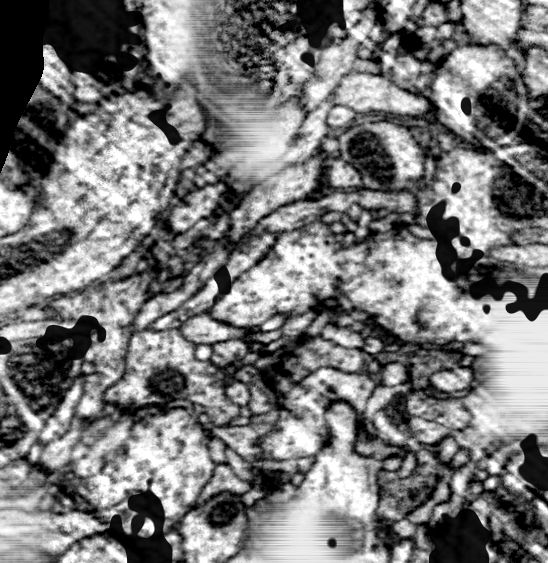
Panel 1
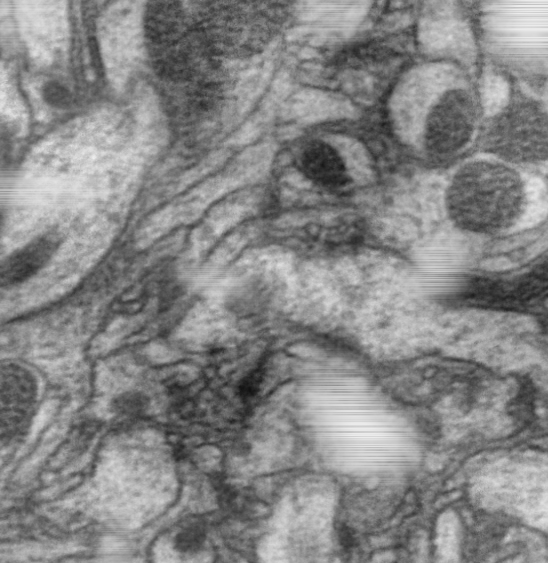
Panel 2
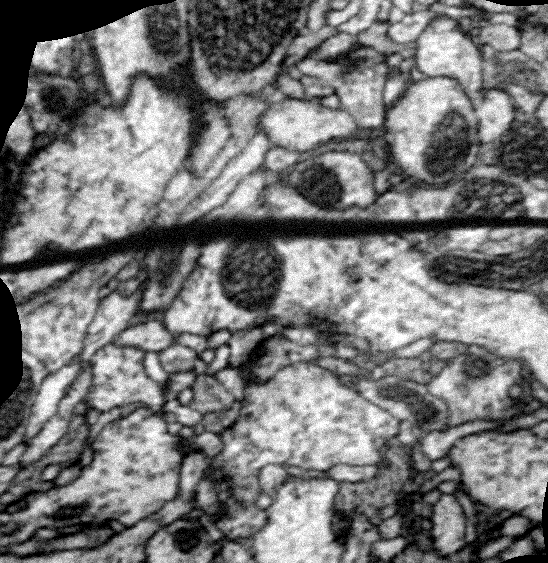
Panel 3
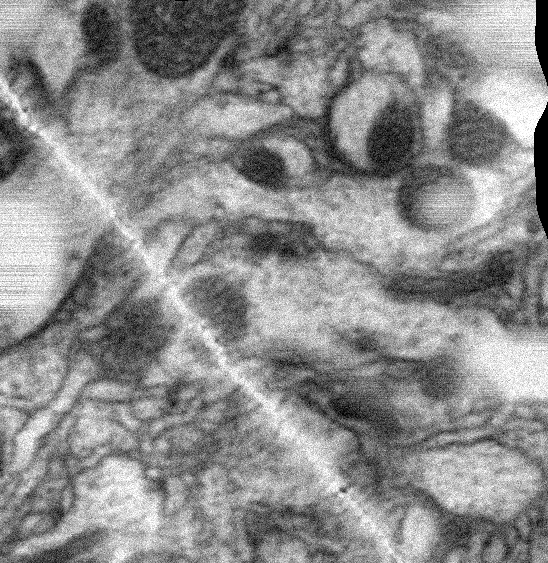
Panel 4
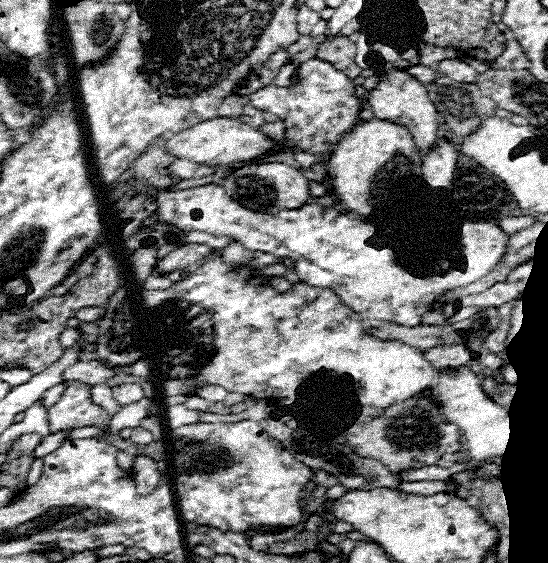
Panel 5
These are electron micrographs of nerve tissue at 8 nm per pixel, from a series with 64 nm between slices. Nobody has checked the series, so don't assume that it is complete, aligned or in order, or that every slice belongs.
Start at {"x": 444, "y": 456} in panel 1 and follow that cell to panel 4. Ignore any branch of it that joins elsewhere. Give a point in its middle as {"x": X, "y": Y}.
{"x": 370, "y": 445}

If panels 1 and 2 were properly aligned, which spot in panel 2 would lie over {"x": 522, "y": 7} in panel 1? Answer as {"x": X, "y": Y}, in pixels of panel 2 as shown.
{"x": 474, "y": 16}

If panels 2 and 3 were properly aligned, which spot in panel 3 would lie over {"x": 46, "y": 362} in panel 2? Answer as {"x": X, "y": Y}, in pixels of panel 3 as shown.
{"x": 45, "y": 351}

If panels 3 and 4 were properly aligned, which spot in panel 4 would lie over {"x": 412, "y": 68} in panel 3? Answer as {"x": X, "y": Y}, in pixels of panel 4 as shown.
{"x": 351, "y": 57}

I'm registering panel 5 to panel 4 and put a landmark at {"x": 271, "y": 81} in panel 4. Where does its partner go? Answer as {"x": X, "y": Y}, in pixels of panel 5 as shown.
{"x": 278, "y": 111}

